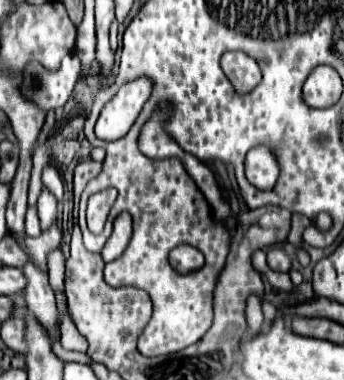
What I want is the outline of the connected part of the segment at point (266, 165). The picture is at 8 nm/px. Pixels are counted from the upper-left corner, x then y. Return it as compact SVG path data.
M256 146L246 154L246 178L252 186L260 190L272 190L278 182L280 166L274 148L270 146Z

